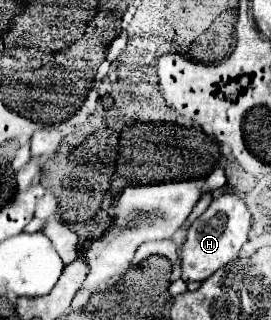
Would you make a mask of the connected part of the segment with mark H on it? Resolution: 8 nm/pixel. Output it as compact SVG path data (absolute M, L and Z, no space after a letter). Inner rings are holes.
M221 195L211 201L207 211L189 227L187 241L181 249L181 271L183 281L205 281L209 275L213 275L219 267L231 263L237 259L241 247L247 241L247 233L251 229L251 213L247 211L245 203L237 195Z

